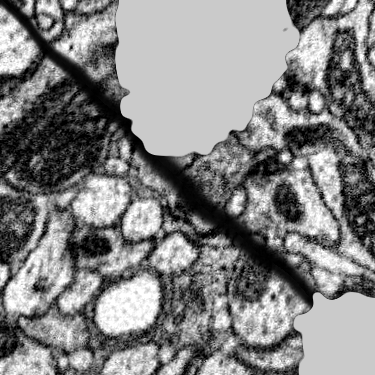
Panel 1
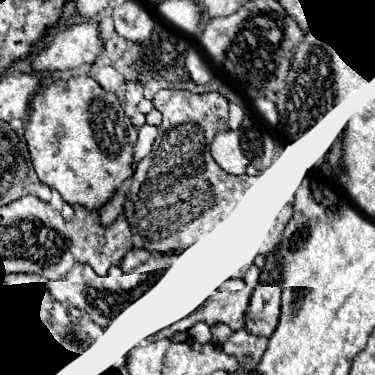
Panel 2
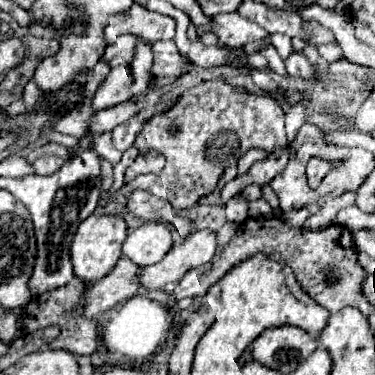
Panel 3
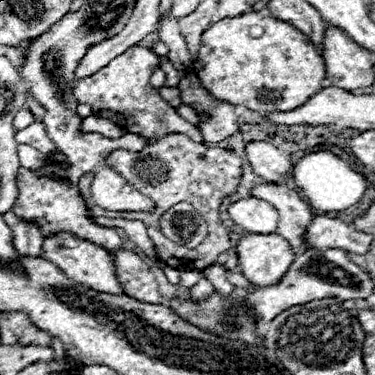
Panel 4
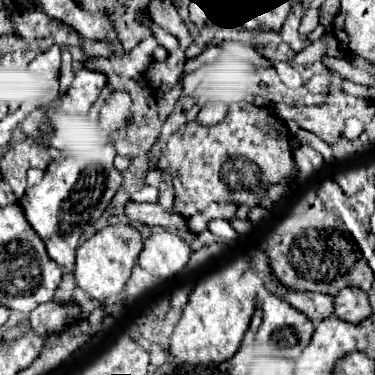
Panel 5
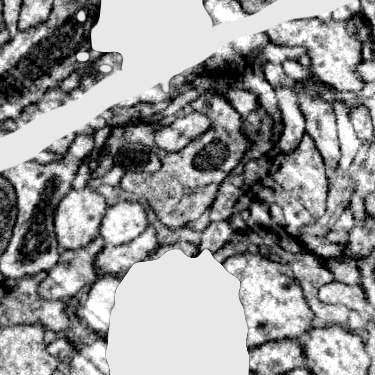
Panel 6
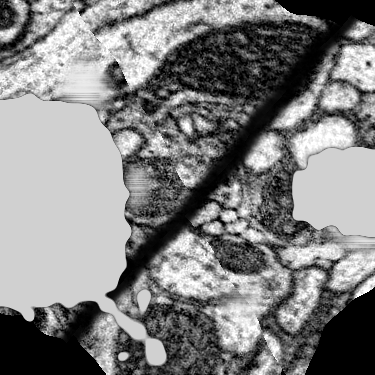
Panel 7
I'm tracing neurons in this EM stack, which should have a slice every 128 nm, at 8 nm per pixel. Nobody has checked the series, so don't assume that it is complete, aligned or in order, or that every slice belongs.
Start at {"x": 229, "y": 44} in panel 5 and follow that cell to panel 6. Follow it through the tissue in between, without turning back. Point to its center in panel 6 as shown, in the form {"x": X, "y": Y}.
{"x": 294, "y": 70}

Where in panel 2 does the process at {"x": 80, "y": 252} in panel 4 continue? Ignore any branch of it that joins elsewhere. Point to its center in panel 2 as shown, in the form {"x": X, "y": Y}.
{"x": 261, "y": 317}

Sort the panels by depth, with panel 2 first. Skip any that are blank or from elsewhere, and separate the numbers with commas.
2, 7, 1, 4, 6, 3, 5

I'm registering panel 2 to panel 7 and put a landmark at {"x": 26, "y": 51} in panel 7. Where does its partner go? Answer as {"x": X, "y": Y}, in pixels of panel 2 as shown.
{"x": 357, "y": 350}

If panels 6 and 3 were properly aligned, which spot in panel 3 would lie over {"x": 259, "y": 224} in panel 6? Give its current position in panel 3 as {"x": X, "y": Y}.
{"x": 263, "y": 219}

